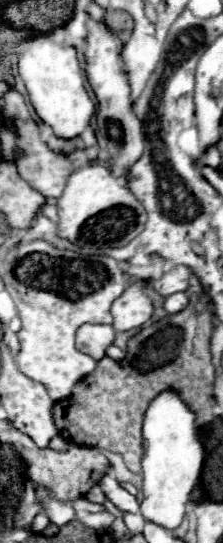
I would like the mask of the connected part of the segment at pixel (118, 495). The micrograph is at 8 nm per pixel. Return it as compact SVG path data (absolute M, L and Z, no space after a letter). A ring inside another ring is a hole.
M107 473L101 481L99 481L103 493L121 509L121 511L129 511L129 513L137 513L139 511L139 501L135 499L135 495L131 495L127 489L123 489L121 485L117 485L117 481Z

